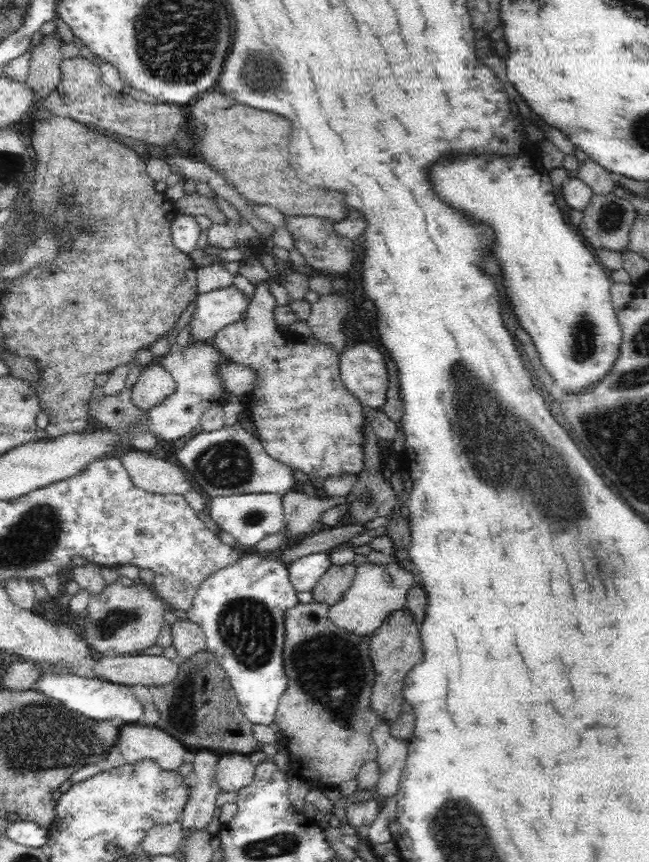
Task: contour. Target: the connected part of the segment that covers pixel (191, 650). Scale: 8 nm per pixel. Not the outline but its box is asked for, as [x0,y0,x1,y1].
[171,619,206,661]

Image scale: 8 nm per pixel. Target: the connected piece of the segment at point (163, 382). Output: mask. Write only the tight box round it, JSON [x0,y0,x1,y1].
[130,365,174,410]

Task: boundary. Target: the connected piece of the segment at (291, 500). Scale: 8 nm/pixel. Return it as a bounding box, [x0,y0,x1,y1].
[283,488,341,539]

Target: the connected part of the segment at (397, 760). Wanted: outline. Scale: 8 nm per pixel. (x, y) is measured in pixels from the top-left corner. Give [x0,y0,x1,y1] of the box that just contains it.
[371,722,408,801]

